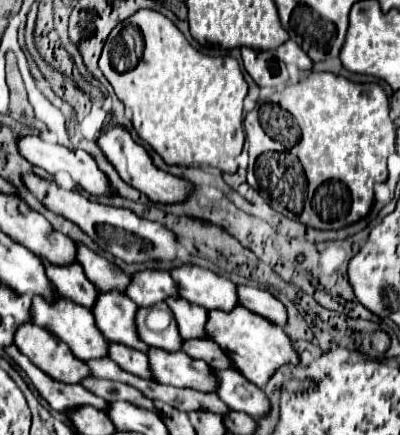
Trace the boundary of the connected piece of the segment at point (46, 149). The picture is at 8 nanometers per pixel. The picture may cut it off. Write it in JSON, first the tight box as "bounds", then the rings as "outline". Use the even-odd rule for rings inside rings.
{"bounds":[16,136,112,196],"outline":[[[22,136],[16,140],[18,152],[34,166],[44,168],[50,174],[68,172],[70,178],[82,186],[88,194],[100,196],[112,194],[108,178],[100,172],[96,160],[84,150],[70,150],[58,144],[42,142],[38,136]]]}

